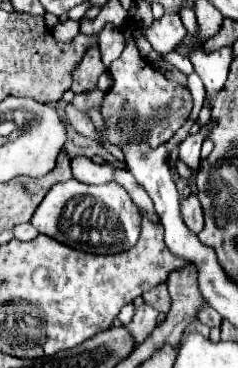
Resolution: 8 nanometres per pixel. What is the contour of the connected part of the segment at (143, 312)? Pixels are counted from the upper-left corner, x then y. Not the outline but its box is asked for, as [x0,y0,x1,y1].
[126,303,158,347]

